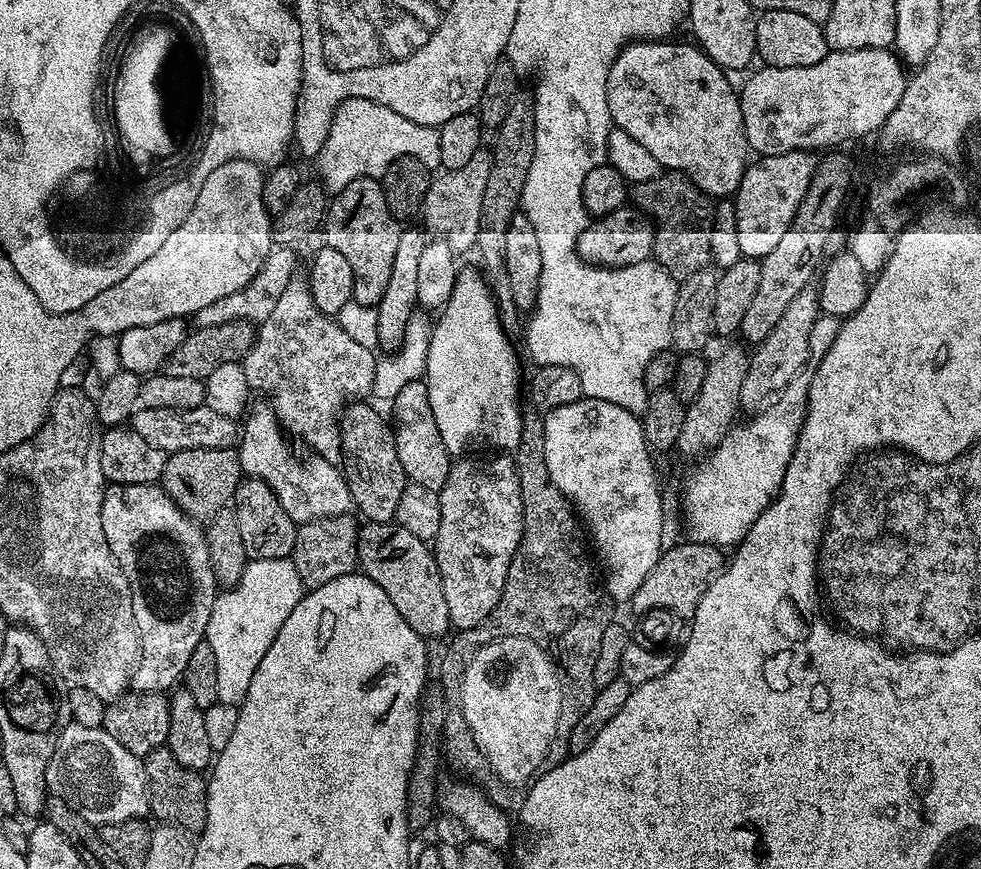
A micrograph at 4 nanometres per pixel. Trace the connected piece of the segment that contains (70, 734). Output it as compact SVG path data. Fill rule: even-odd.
M69 723L68 727L62 730L62 734L54 746L54 754L48 757L48 768L44 773L49 793L65 800L74 811L82 814L82 818L86 818L86 822L99 826L139 820L149 815L148 779L143 759L130 754L130 750L126 750L126 746L122 746L122 742L110 738L110 734L102 726L91 728Z

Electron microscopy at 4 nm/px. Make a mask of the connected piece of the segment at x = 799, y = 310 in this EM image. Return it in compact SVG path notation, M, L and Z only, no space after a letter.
M806 290L786 306L786 314L782 314L778 326L766 334L761 344L755 345L748 358L746 378L742 382L740 395L741 409L748 414L755 414L765 408L772 407L785 395L792 376L796 376L808 364L808 355L812 352L812 331L816 328L816 319L821 319L822 311L817 293Z

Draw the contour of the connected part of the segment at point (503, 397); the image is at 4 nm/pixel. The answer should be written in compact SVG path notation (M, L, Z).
M479 271L457 275L454 294L439 316L430 333L424 376L446 450L456 458L471 453L471 448L515 450L526 423L520 413L520 360L499 324L492 292Z

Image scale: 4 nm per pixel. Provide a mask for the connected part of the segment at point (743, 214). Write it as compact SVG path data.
M787 152L760 156L744 169L742 182L734 194L741 257L763 258L778 246L782 234L790 230L799 204L806 197L817 165L817 157L811 152Z

